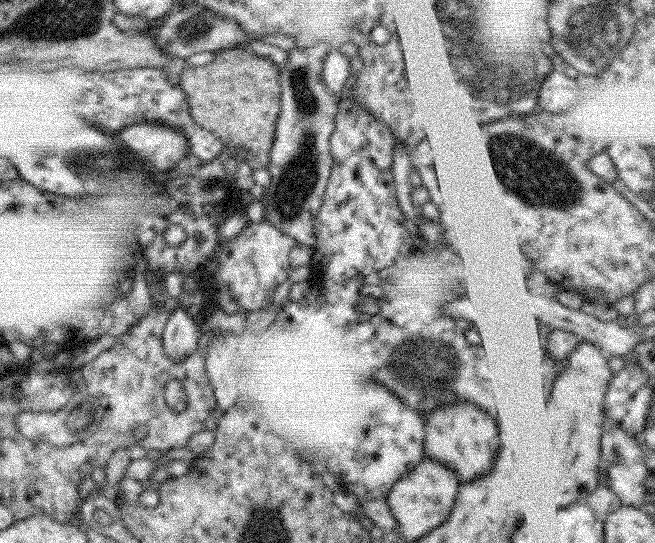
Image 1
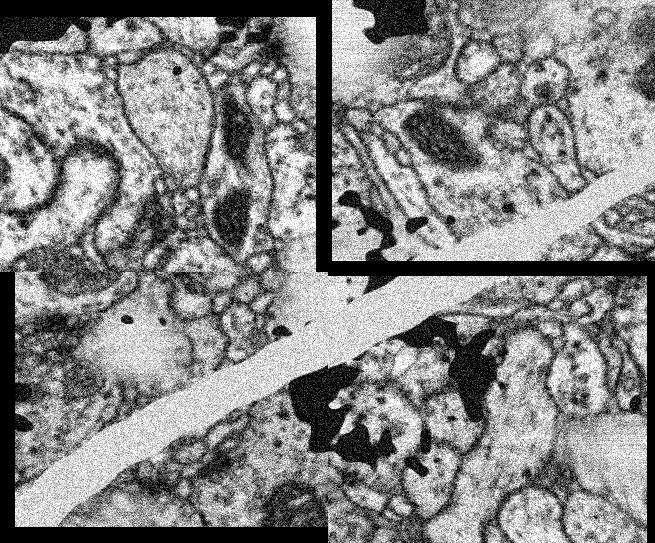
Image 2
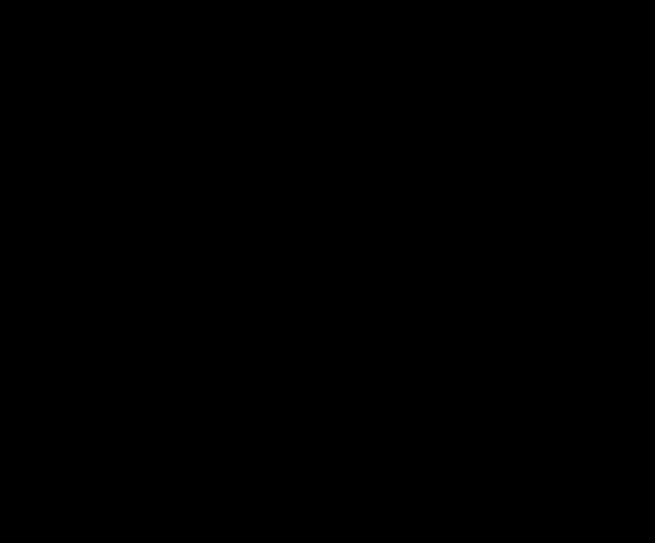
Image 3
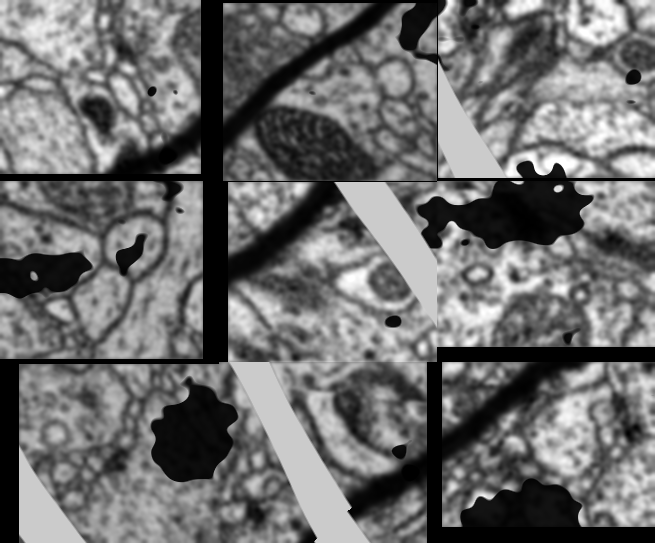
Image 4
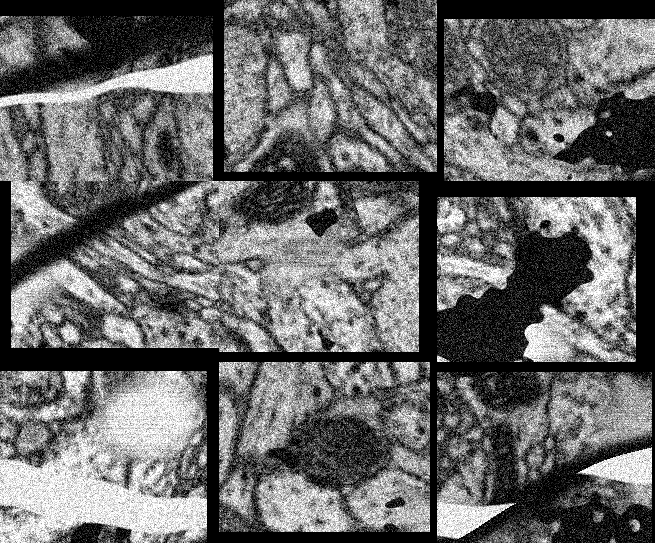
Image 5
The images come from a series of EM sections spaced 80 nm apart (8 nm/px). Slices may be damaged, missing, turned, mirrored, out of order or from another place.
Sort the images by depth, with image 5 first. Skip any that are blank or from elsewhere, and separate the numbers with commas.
5, 2, 1, 4

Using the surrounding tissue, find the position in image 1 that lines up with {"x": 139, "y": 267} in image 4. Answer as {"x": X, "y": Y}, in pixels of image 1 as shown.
{"x": 466, "y": 484}

